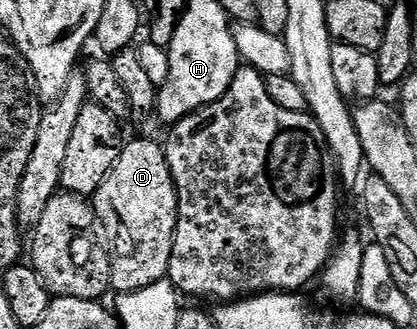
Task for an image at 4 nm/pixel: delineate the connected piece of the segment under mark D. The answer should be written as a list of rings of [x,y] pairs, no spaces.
[[[132,141],[121,148],[112,170],[102,179],[98,191],[91,198],[90,204],[96,210],[96,220],[108,232],[112,240],[110,256],[112,259],[112,289],[117,294],[137,292],[150,287],[159,280],[167,278],[170,267],[170,255],[174,247],[174,235],[178,223],[178,195],[170,167],[166,163],[164,146],[156,141]]]

